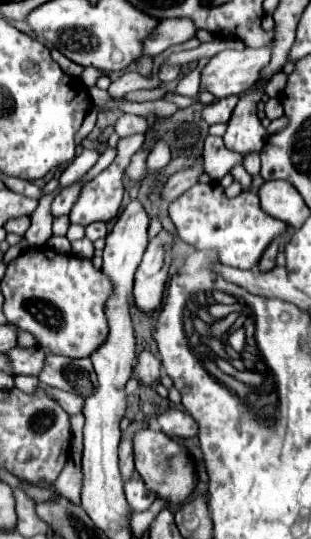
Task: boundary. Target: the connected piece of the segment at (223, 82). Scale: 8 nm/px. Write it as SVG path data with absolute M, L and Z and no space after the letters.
M267 43L259 49L245 47L243 51L227 49L217 53L201 73L201 87L207 87L207 91L211 91L217 99L247 91L267 67L271 47L273 43Z

